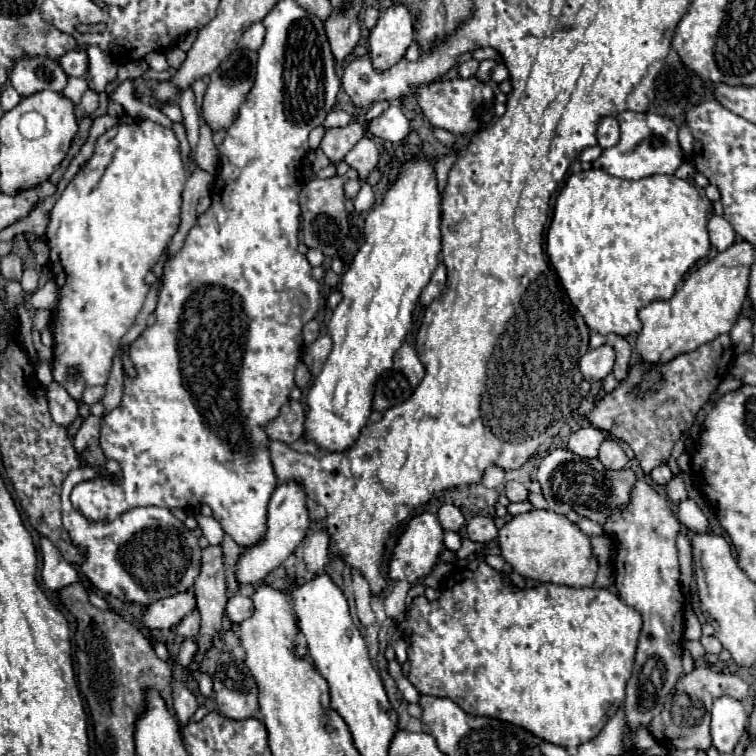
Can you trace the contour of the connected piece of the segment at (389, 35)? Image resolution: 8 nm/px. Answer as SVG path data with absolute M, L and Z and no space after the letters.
M404 4L390 6L370 30L370 60L376 72L386 72L404 58L408 46L414 42L412 16Z

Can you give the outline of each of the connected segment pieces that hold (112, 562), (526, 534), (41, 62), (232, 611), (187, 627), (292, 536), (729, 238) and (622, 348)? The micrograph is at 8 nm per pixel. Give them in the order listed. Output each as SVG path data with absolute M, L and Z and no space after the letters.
M76 468L66 476L62 484L62 522L72 542L86 550L82 572L92 586L140 606L186 592L200 574L202 550L198 546L198 536L192 534L184 522L174 518L168 508L158 506L130 508L116 520L86 520L70 502L72 488L84 480L88 480L84 468Z
M532 510L514 516L498 530L498 546L502 550L504 562L512 566L512 570L518 572L522 578L574 588L592 586L596 580L598 562L592 556L588 536L584 536L576 528L576 524L552 510Z
M46 56L18 58L10 70L10 82L20 96L30 96L40 90L62 92L66 80L68 76L58 60L50 60Z
M234 594L226 604L226 618L234 624L240 624L250 616L252 616L252 600L248 596Z
M194 608L194 612L190 612L190 616L184 616L180 620L180 624L174 628L174 632L184 638L196 638L198 630L200 630L200 614L196 608Z
M286 482L280 484L268 504L268 528L262 536L262 540L254 546L242 548L240 552L240 560L236 562L236 580L240 586L246 584L256 584L260 580L264 580L274 568L282 566L288 556L296 550L296 546L302 542L302 538L306 536L310 528L310 516L308 516L308 508L306 508L306 496L300 484L296 482Z
M712 216L708 220L708 234L710 234L712 246L716 246L718 252L724 252L736 240L736 232L734 232L732 224L728 220L724 220L722 216Z
M608 334L606 336L606 344L610 344L616 350L616 364L614 364L612 374L614 374L614 378L618 382L622 382L626 378L626 372L628 372L628 366L630 366L632 348L622 336L616 336L616 334Z

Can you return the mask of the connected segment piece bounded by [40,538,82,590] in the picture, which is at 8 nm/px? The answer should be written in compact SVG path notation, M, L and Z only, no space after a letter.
M48 538L40 540L40 548L42 548L42 558L44 558L42 580L50 590L60 590L74 582L82 582L78 570L62 558L58 548L54 548L54 544Z

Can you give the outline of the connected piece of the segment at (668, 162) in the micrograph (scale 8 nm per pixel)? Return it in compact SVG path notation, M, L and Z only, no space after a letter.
M626 112L618 116L618 122L622 126L622 138L636 138L636 146L634 148L626 148L626 144L622 142L618 148L620 152L620 160L608 160L608 148L602 152L602 156L592 162L594 168L602 168L604 172L616 176L616 178L624 178L624 180L640 180L644 176L652 176L652 174L674 174L674 170L684 162L680 144L678 144L678 128L676 124L660 114L636 114L636 112Z

